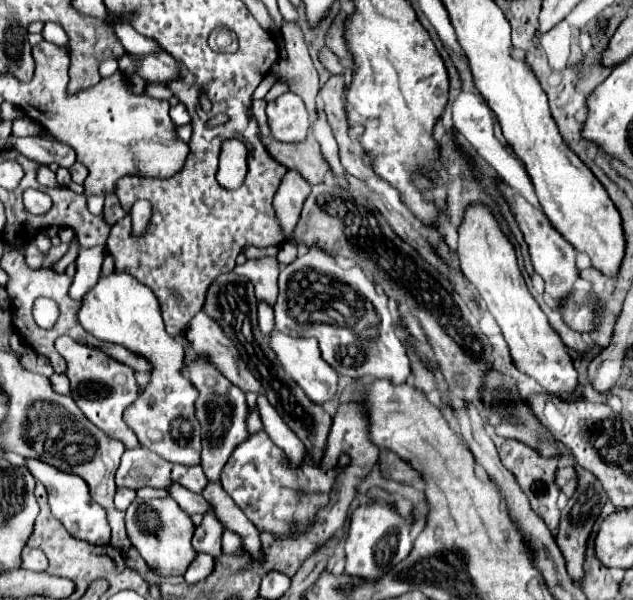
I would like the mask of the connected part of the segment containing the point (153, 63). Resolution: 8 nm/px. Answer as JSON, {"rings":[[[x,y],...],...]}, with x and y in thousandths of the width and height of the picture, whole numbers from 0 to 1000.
{"rings":[[[261,87],[242,90],[242,93],[223,93],[220,113],[223,120],[216,117],[216,123],[223,123],[229,137],[248,137],[248,140],[264,143],[270,133],[286,130],[280,103],[273,100],[273,93],[267,90],[261,93]]]}

